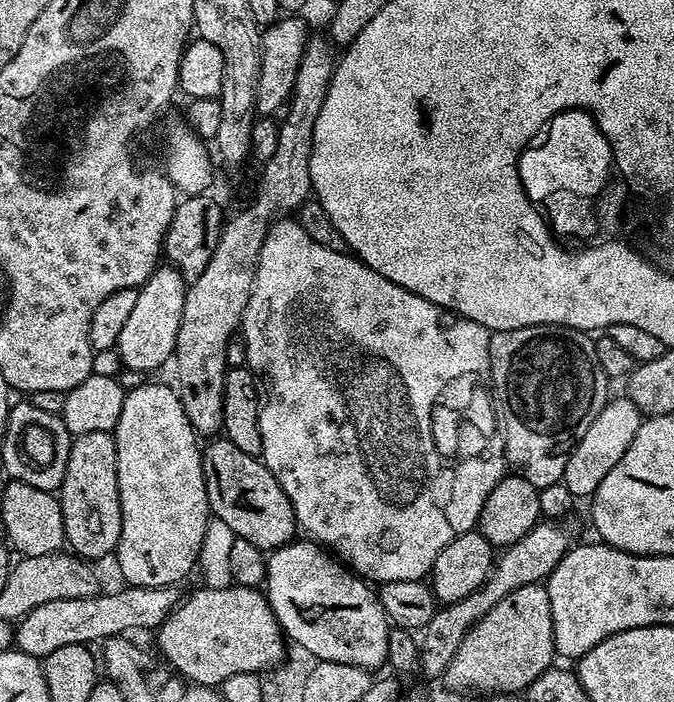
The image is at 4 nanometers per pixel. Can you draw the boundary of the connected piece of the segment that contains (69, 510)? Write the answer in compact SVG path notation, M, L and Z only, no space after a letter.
M113 433L82 434L70 446L70 462L58 489L67 547L88 562L111 557L122 534L122 502L118 494L118 454Z

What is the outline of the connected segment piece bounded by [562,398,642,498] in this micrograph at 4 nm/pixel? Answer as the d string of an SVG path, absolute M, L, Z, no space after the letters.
M627 398L609 399L602 414L598 414L598 418L590 422L590 430L582 434L582 438L574 446L566 462L562 483L573 498L580 498L580 496L591 498L598 490L598 486L602 486L602 478L606 478L606 474L610 474L610 470L618 466L622 454L630 450L630 442L634 442L634 434L638 434L641 419L642 413L636 409L634 402L630 402Z

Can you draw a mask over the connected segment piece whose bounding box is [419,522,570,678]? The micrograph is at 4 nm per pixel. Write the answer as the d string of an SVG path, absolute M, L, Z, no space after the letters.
M541 522L535 524L530 530L530 534L526 534L526 538L514 542L499 553L488 579L478 590L474 590L474 594L466 594L466 598L462 598L458 602L437 607L434 618L430 618L428 625L422 629L424 640L422 638L419 641L419 671L421 673L436 676L436 678L443 677L462 638L466 638L468 631L482 618L486 618L486 614L490 614L490 610L494 610L494 606L498 606L498 602L502 602L502 598L506 598L506 594L510 594L522 586L547 581L549 574L555 570L558 562L562 562L562 558L568 553L570 547L568 532L560 524L562 523Z

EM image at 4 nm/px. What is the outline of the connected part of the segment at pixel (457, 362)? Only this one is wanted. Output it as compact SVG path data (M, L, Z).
M277 219L262 242L242 323L243 359L247 367L262 376L264 372L268 379L267 396L260 405L260 456L270 474L278 478L278 486L282 486L286 498L290 498L299 531L339 557L355 575L368 582L376 580L377 585L424 580L431 573L438 554L442 554L458 534L466 534L479 525L482 506L486 506L490 490L494 490L506 474L504 434L498 423L498 409L488 375L490 330L390 282L390 278L382 278L382 274L370 270L370 266L357 260L355 255L318 246L318 242L302 230L299 219L286 219Z

